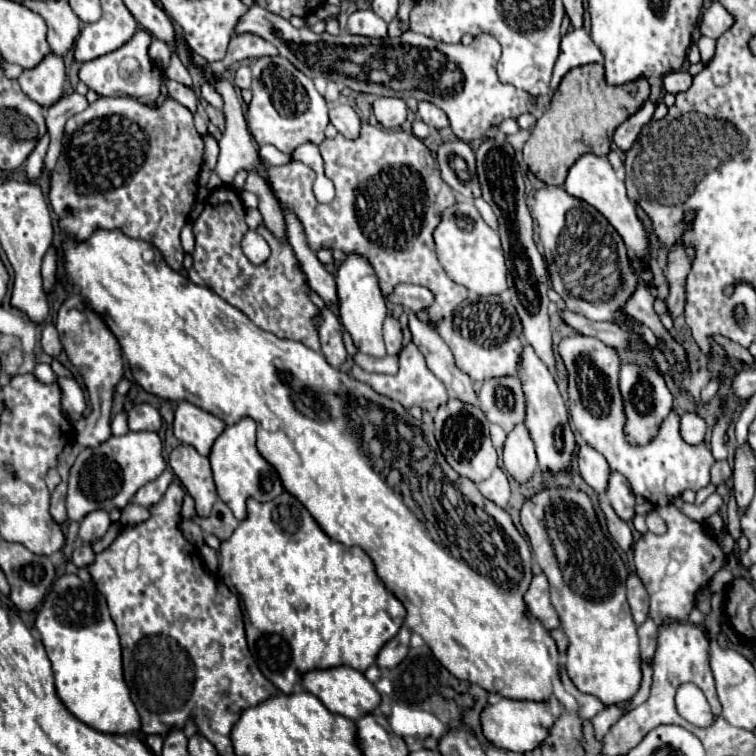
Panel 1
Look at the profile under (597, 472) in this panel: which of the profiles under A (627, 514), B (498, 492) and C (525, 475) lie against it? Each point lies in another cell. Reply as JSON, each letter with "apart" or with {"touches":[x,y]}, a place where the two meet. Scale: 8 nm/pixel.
{"A":{"touches":[608,483]},"B":"apart","C":"apart"}

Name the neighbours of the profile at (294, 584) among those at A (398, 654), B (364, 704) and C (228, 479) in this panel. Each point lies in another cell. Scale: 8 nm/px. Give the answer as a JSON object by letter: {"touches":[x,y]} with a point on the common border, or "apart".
{"A":{"touches":[387,642]},"B":{"touches":[329,668]},"C":{"touches":[258,500]}}

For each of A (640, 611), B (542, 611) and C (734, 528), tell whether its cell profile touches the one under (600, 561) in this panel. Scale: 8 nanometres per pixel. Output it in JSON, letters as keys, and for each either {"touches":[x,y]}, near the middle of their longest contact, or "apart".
{"A":{"touches":[628,601]},"B":{"touches":[550,598]},"C":"apart"}

